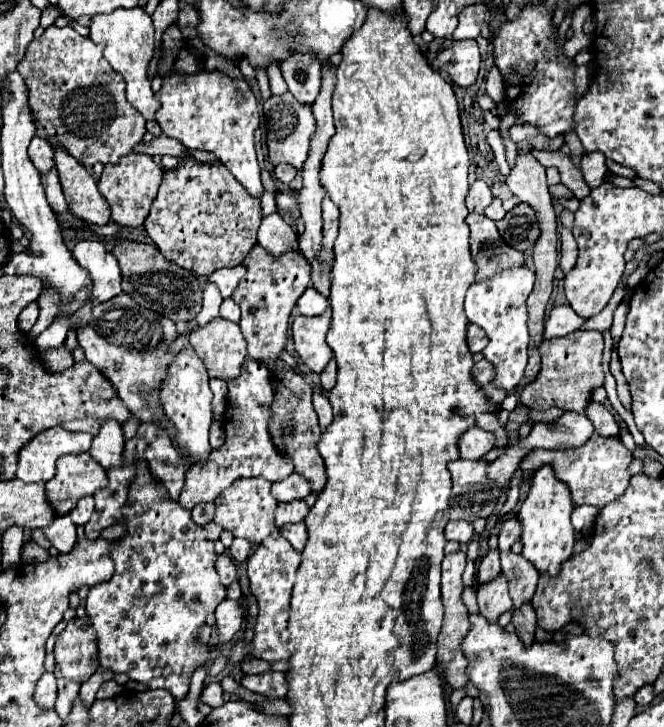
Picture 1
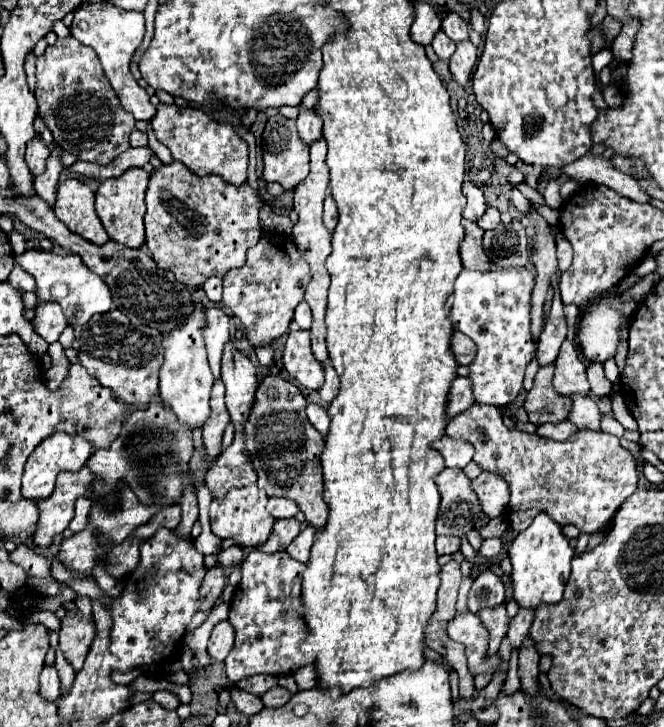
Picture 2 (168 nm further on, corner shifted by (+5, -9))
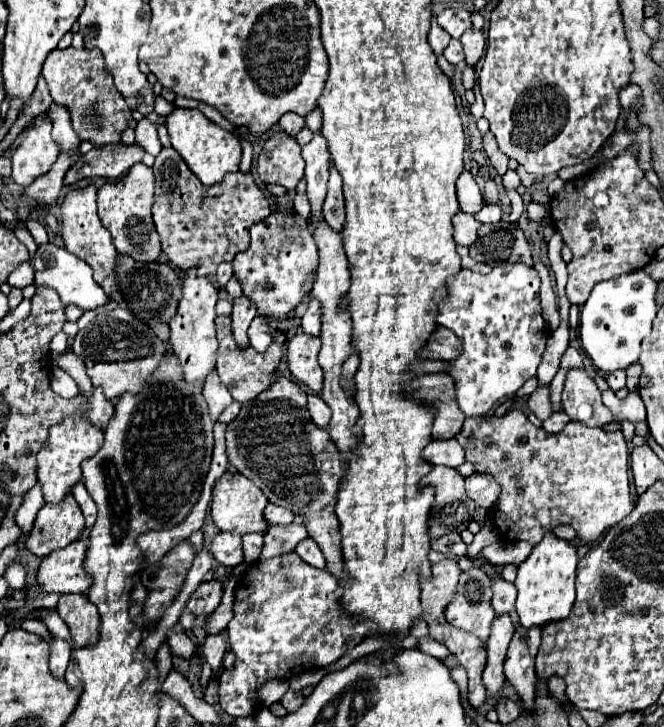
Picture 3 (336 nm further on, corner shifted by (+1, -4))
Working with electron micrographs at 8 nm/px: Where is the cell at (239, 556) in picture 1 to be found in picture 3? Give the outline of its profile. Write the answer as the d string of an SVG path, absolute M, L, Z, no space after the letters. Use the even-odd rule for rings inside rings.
M219 533L211 547L211 555L217 559L217 563L225 567L235 567L243 561L243 549L241 549L241 537L233 533Z

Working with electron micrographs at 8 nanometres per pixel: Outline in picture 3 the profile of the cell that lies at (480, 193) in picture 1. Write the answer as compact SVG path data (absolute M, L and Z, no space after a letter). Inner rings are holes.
M463 171L457 179L457 199L459 199L459 205L461 205L461 211L465 213L479 213L481 207L485 205L483 201L483 193L479 189L479 185L475 183L473 175L469 171Z

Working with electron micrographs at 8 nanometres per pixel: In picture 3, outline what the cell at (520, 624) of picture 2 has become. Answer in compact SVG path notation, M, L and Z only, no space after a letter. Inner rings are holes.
M517 627L507 649L505 659L505 677L515 687L519 699L529 711L533 711L535 697L535 655L541 643L539 627Z

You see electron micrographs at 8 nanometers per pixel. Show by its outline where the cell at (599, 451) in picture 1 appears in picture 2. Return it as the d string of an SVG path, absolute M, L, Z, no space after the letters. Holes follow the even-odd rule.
M473 404L451 420L445 432L451 438L473 444L473 462L485 472L499 474L509 484L511 500L505 518L515 532L527 530L531 520L545 512L559 526L573 524L581 532L593 534L615 516L619 506L637 488L639 472L635 458L619 444L617 436L603 430L579 430L569 440L555 442L537 433L507 428L499 408Z

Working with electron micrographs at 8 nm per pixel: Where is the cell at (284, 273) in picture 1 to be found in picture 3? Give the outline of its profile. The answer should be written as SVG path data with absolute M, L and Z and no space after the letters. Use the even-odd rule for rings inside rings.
M277 211L251 227L251 245L235 257L233 275L241 283L243 295L255 303L259 315L283 319L311 291L317 265L317 247L307 221L295 211Z

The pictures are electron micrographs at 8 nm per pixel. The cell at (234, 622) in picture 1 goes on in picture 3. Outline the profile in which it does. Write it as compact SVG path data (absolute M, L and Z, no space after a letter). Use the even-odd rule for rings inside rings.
M217 633L217 635L209 635L201 647L203 657L207 659L207 663L211 665L213 671L217 671L223 663L223 655L227 651L227 639L225 633Z

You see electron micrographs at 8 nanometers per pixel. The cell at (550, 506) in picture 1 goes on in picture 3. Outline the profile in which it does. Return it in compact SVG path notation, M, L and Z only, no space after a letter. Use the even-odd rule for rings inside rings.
M549 531L543 539L533 545L531 555L519 565L515 587L517 587L517 613L523 627L539 625L543 627L549 621L561 621L569 615L575 603L575 569L577 569L577 547L569 541L559 539Z

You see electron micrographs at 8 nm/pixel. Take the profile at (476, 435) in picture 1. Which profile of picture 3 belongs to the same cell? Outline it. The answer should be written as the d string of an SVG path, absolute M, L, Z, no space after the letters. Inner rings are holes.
M443 439L443 441L431 441L423 449L423 459L427 459L433 465L445 465L445 467L457 467L465 461L465 451L459 447L457 439Z

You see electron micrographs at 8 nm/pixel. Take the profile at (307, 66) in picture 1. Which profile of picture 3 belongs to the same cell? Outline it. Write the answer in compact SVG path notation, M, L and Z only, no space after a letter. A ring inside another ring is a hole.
M315 133L313 139L301 147L303 159L307 161L305 167L305 181L307 181L307 195L311 203L311 217L323 219L323 199L327 195L327 179L331 167L331 153L327 147L327 139L321 133Z

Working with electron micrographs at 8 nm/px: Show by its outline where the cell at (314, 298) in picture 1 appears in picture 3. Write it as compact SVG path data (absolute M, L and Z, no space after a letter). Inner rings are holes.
M311 297L309 307L305 311L305 315L301 317L301 329L309 335L319 335L321 331L321 313L319 313L319 301Z

